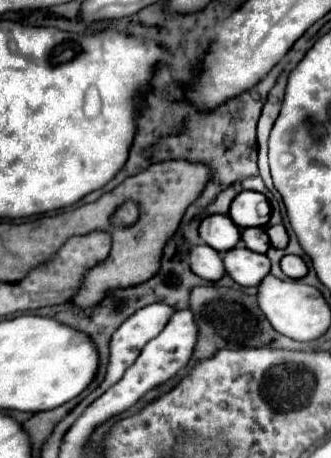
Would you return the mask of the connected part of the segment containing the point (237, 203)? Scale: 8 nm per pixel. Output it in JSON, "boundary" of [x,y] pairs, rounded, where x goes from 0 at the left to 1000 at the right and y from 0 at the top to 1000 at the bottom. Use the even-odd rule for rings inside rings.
{"boundary":[[[728,417],[698,443],[692,474],[722,500],[752,500],[752,496],[801,496],[813,487],[813,465],[819,452],[795,421]]]}

